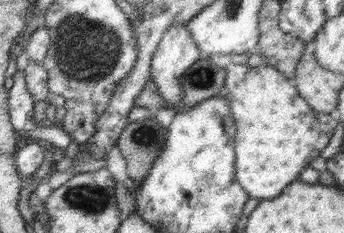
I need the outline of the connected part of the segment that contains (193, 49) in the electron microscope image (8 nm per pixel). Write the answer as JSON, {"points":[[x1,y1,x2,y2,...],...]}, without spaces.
{"points":[[176,24,168,28,166,34,163,35,150,62,150,74,152,74,152,82,156,84,161,99,165,101,168,109,175,107,184,110,181,105,183,93,180,78,191,65,201,59,201,52,198,44,194,44,194,38,188,32,188,24]]}

